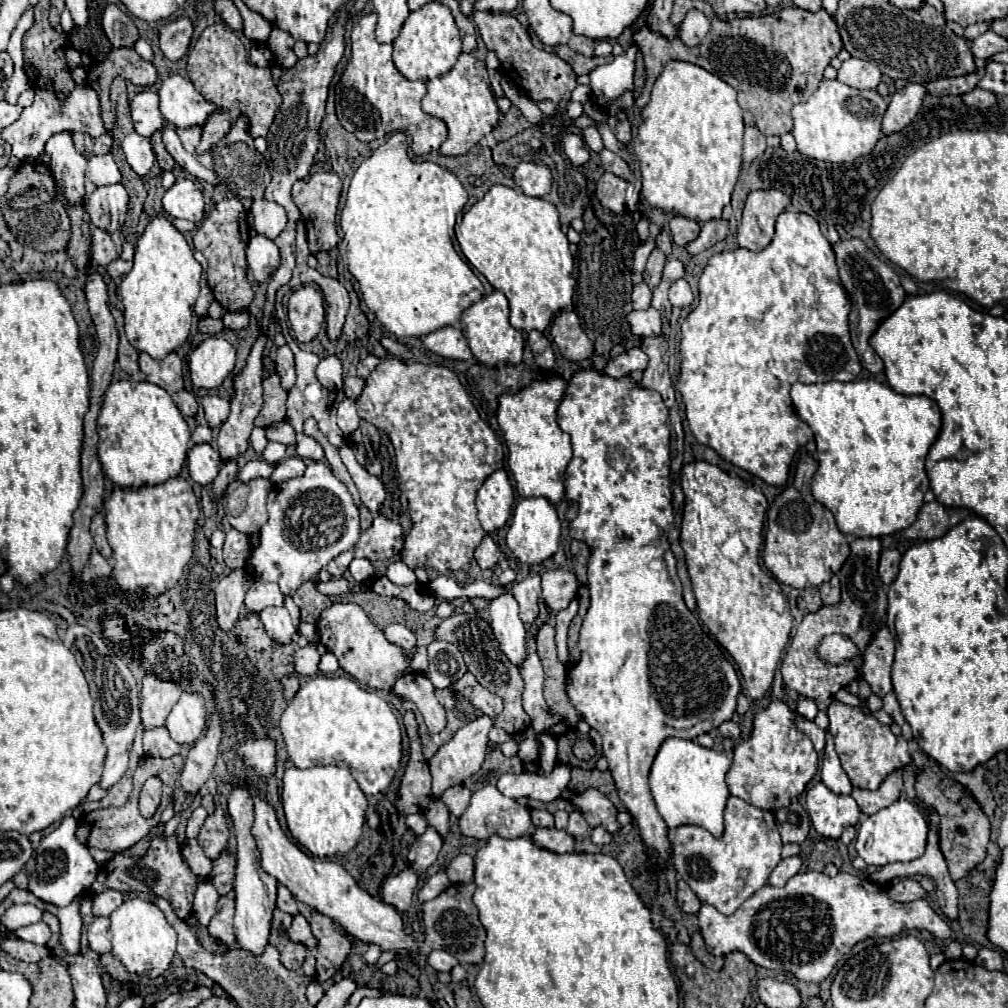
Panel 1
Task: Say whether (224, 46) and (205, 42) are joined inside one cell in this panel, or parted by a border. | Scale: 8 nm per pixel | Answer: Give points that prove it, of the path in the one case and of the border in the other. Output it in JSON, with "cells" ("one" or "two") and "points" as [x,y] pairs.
{"cells":"one","points":[[206,44]]}

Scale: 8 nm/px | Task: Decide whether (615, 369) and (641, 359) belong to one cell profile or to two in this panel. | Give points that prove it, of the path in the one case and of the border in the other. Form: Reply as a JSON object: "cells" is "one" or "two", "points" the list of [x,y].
{"cells":"one","points":[[616,370]]}

